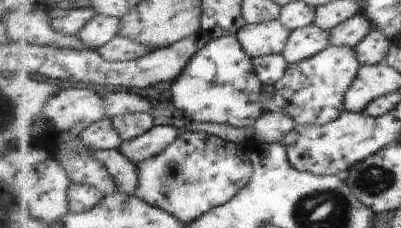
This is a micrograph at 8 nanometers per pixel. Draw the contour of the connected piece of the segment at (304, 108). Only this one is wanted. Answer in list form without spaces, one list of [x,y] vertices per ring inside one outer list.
[[[333,44],[313,58],[290,64],[285,76],[276,84],[276,97],[268,110],[283,109],[297,124],[329,124],[345,111],[345,95],[359,76],[362,65],[356,49]]]

